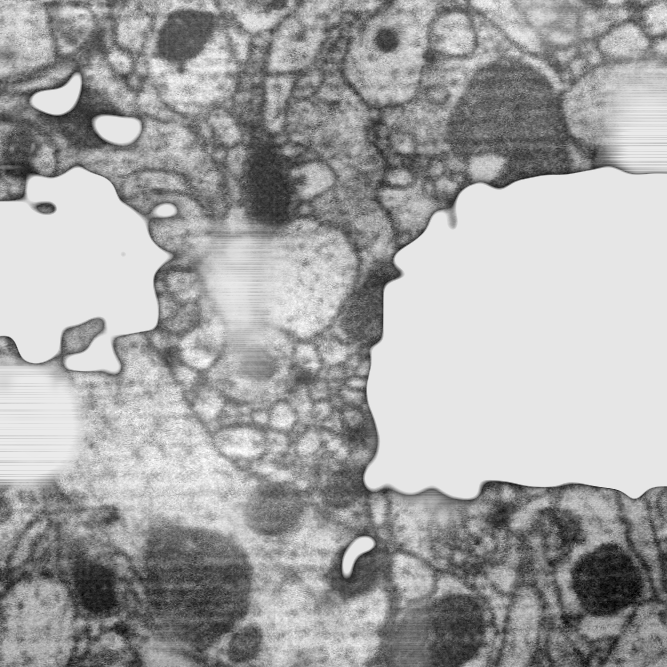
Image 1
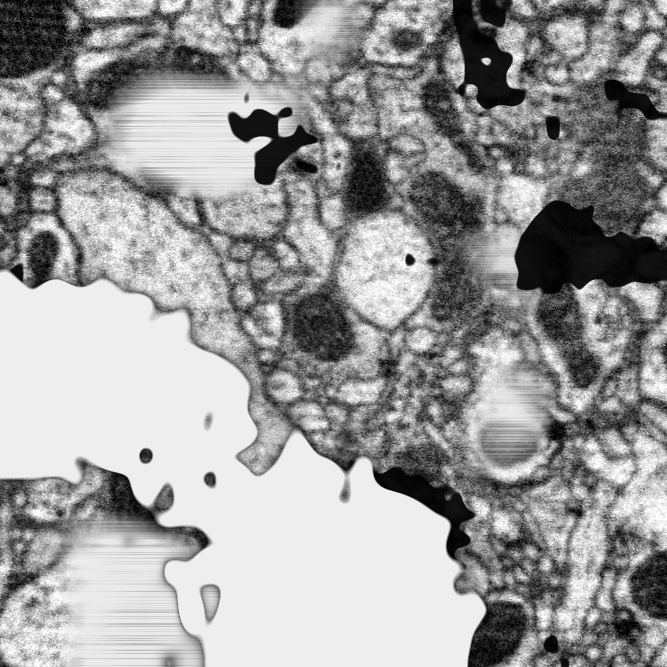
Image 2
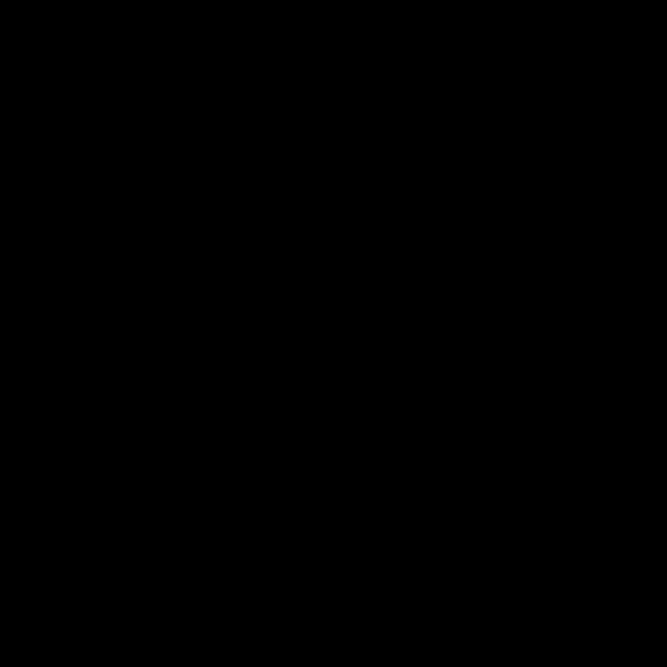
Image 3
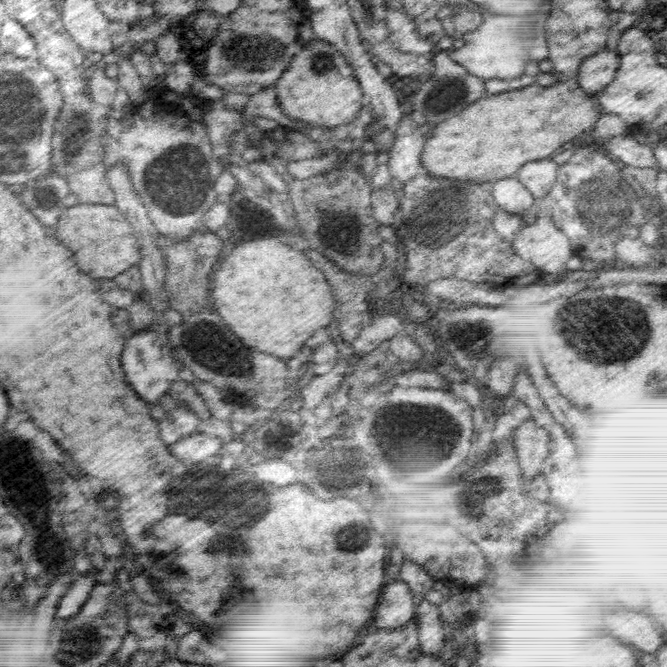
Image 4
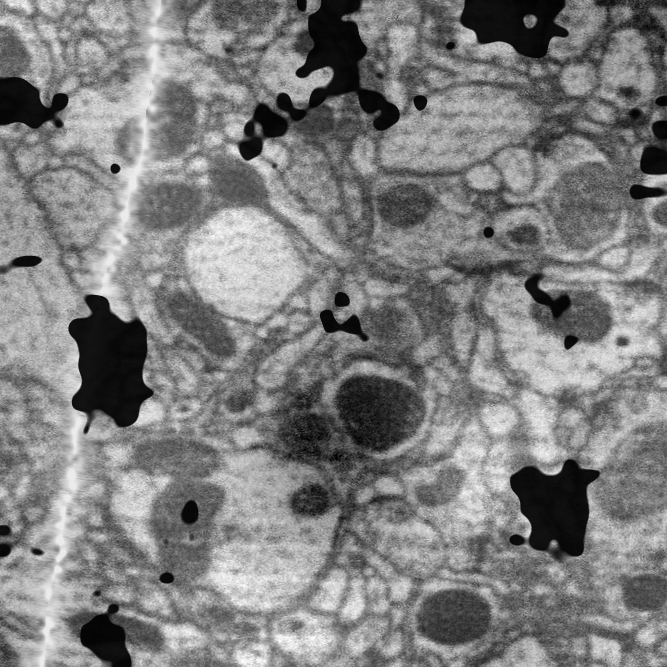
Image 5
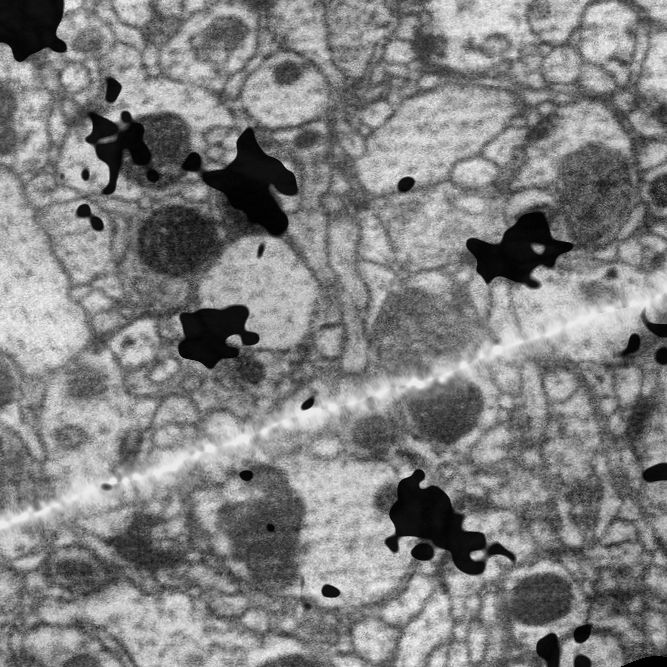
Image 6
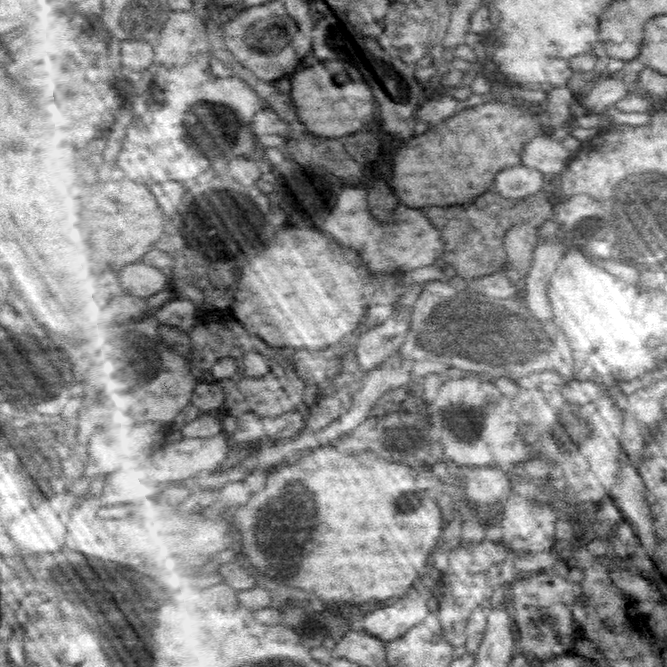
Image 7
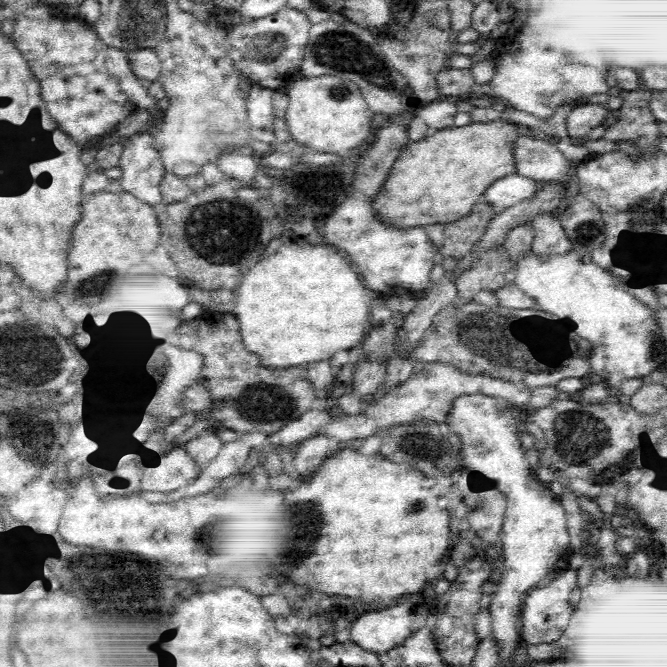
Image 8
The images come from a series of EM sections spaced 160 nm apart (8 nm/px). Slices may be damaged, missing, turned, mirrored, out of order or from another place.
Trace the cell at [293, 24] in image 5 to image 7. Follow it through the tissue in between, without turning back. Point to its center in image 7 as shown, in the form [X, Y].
[332, 101]

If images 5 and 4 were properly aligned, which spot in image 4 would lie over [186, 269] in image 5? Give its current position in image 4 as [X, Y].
[216, 311]

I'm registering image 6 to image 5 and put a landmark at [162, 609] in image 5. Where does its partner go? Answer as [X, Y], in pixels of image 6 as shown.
[250, 635]

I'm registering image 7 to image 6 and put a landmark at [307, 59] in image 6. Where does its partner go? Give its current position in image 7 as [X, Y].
[368, 58]

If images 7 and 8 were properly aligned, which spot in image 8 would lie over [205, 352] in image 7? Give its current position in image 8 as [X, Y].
[207, 362]

